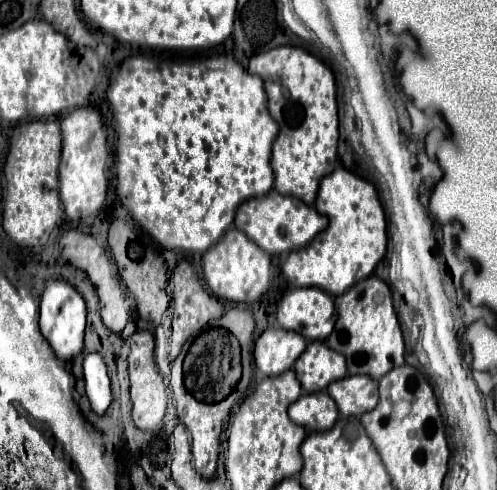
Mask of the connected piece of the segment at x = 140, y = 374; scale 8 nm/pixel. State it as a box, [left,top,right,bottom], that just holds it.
[128,331,168,431]

